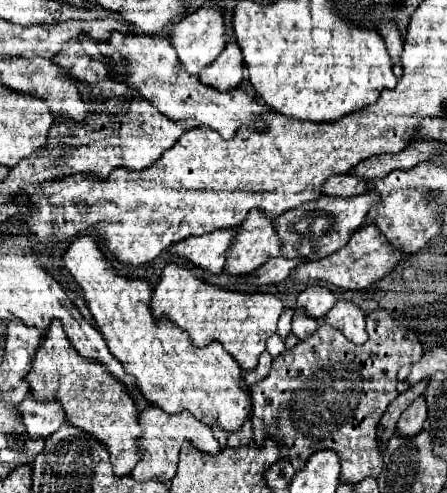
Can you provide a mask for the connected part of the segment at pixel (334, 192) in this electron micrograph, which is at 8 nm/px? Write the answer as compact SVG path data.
M334 174L326 180L322 192L330 196L354 196L354 194L364 194L366 186L368 180L354 178L354 174Z

